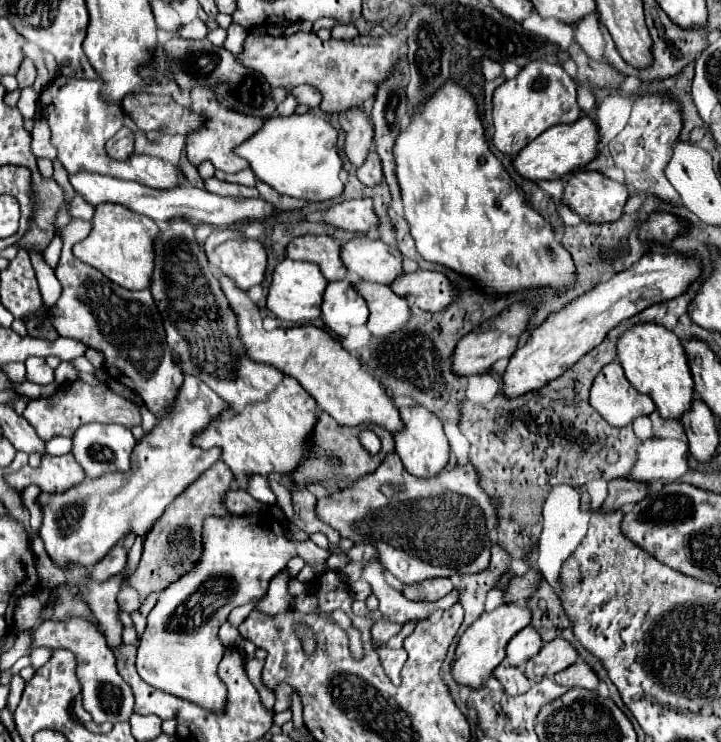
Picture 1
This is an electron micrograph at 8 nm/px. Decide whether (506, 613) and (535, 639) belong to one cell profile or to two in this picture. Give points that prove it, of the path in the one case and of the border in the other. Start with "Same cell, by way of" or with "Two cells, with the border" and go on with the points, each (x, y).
Two cells, with the border (504, 663), (508, 643), (512, 641), (514, 637), (516, 637), (517, 632), (524, 630), (527, 626), (530, 625)

